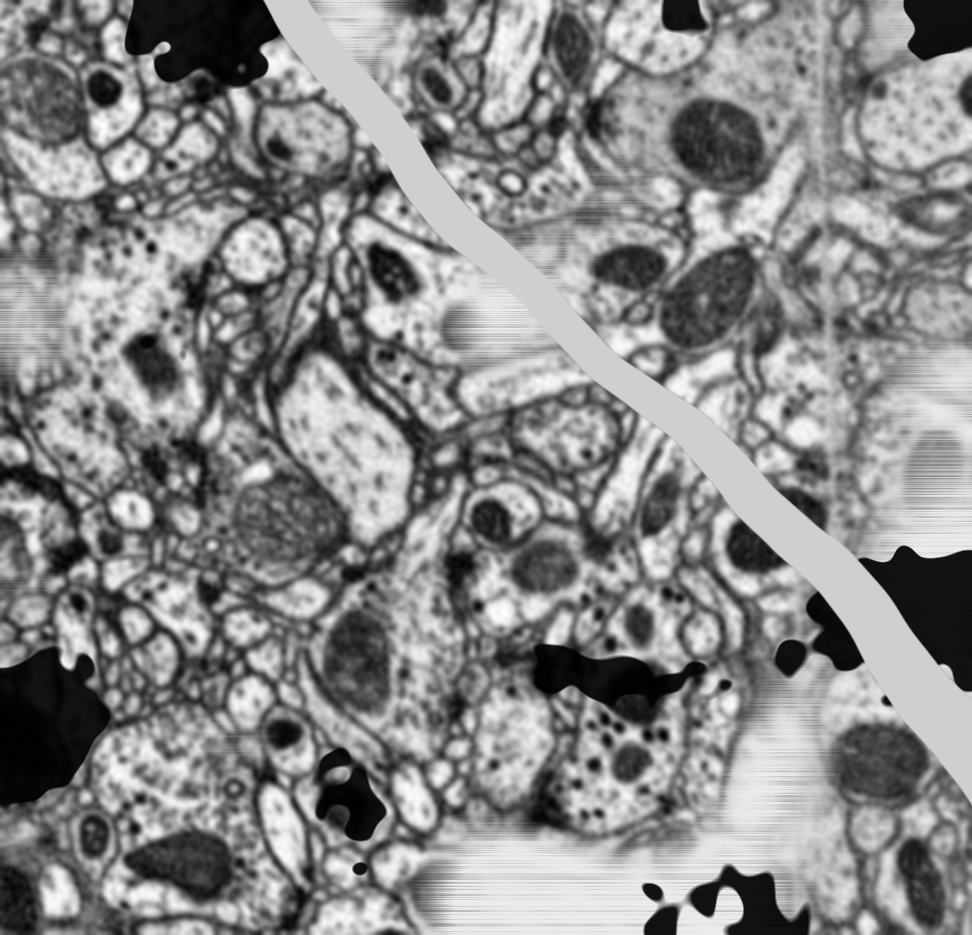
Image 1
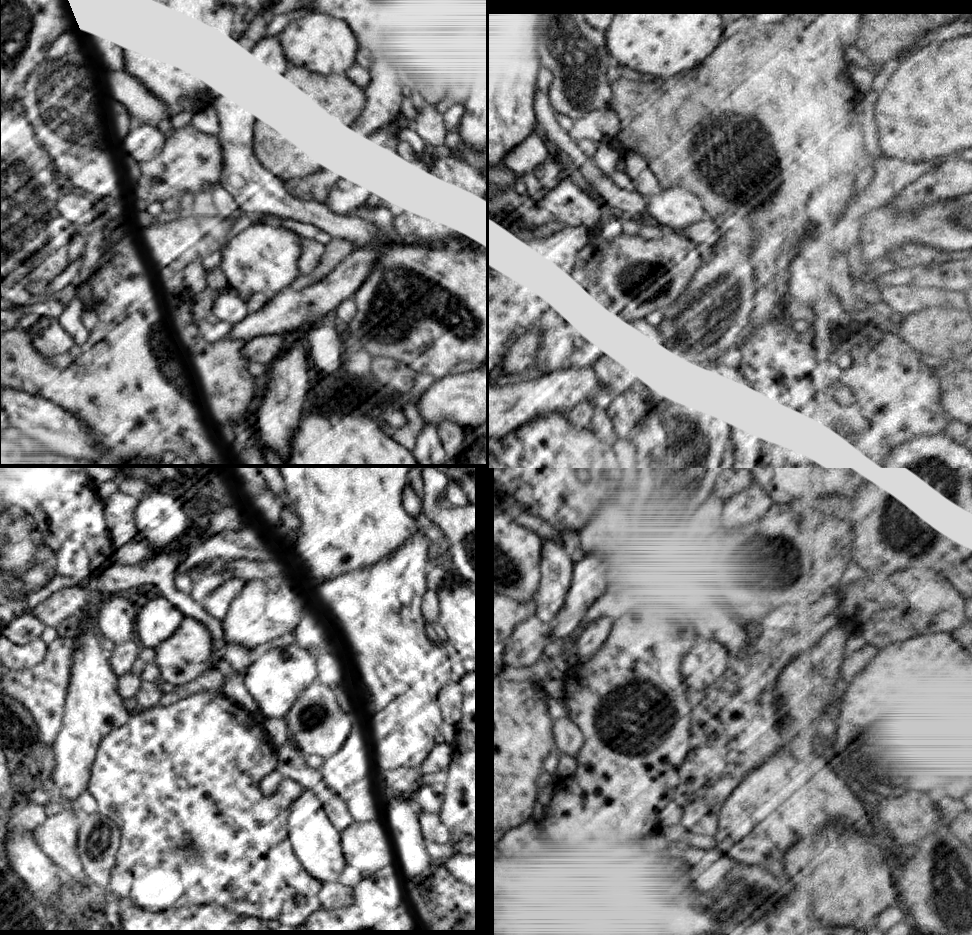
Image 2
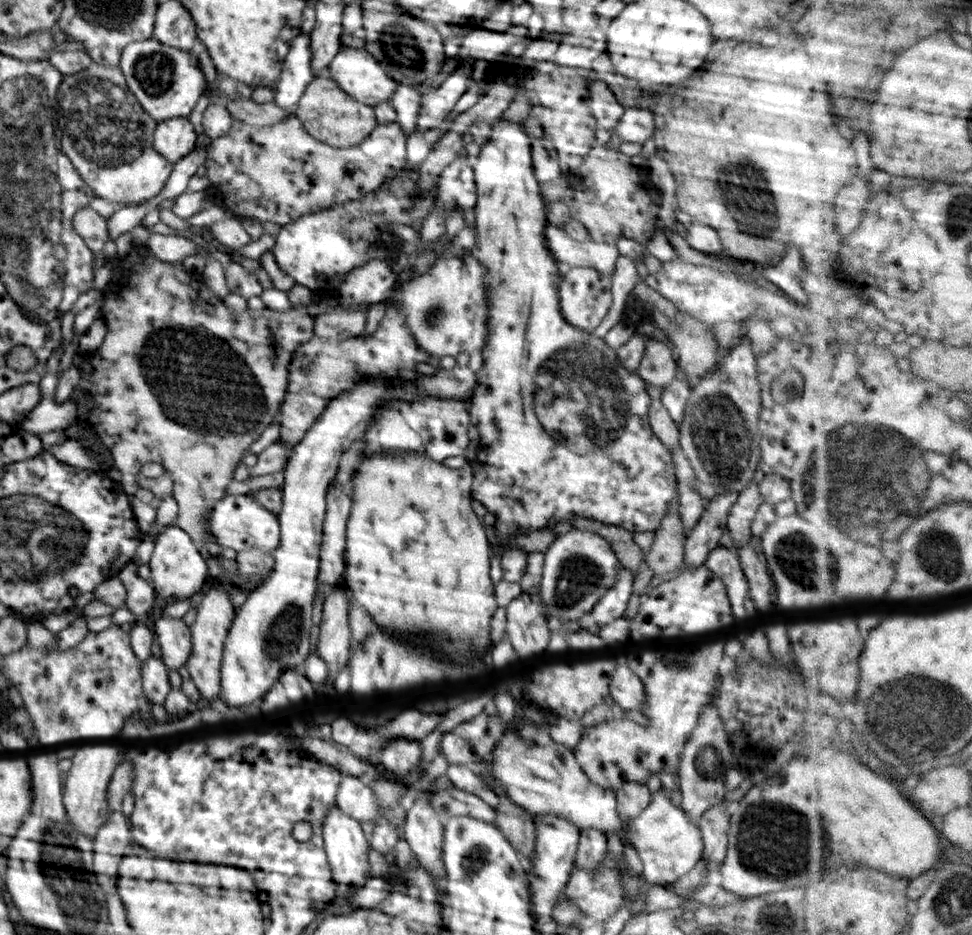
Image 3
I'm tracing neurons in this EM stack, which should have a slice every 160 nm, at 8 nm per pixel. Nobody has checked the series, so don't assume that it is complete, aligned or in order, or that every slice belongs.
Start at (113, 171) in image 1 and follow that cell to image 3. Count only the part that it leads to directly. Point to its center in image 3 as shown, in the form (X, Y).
(176, 139)

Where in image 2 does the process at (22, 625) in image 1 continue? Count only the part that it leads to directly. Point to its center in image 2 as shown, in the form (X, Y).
(67, 602)

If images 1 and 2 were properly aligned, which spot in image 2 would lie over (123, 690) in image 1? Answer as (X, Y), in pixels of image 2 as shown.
(128, 686)

